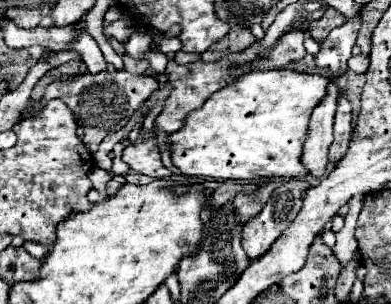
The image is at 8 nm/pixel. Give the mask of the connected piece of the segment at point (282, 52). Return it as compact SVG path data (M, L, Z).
M294 29L284 33L284 37L280 37L280 41L276 41L276 45L268 51L266 57L260 57L260 61L256 61L256 65L248 65L248 69L244 69L244 73L248 71L266 71L266 69L280 69L286 67L290 61L300 61L306 57L306 49L304 49L304 29Z

